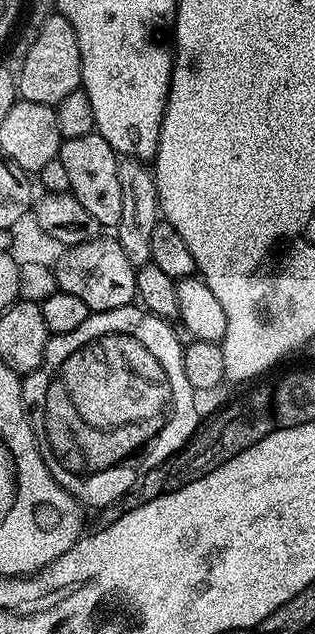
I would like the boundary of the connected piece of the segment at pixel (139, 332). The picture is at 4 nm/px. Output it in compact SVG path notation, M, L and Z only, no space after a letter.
M134 303L115 307L111 311L103 311L102 313L90 312L89 317L83 319L83 324L80 327L75 327L75 331L52 334L47 347L43 351L43 363L39 363L39 367L35 367L35 371L24 374L21 382L23 403L29 414L33 434L39 439L43 439L46 435L45 404L47 403L47 389L51 387L53 376L57 374L57 368L63 363L63 359L67 359L67 355L79 351L79 347L83 347L83 343L91 343L91 339L99 339L103 335L111 335L112 333L122 333L139 339L139 343L143 343L143 347L147 347L147 351L152 351L152 349L177 349L177 344L182 342L182 338L179 336L178 330L176 328L173 330L169 325L172 324L166 318L157 317L140 304Z

